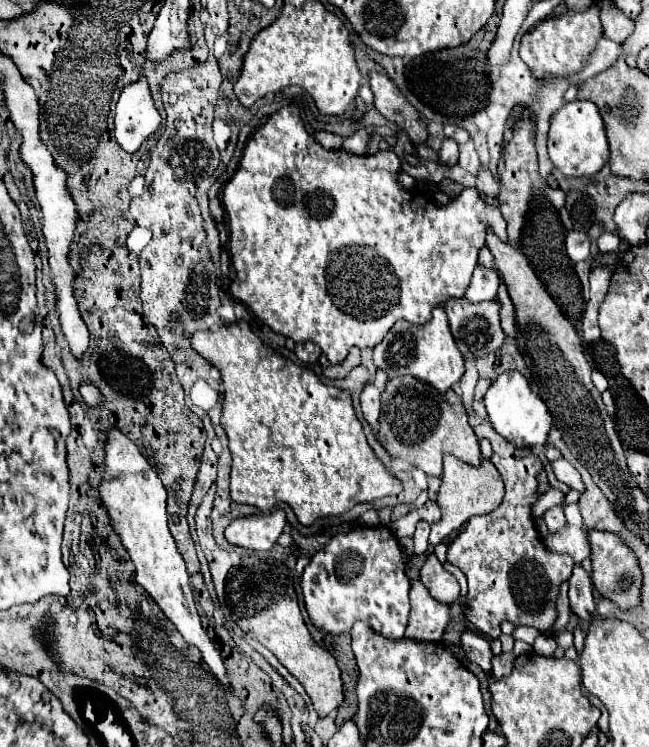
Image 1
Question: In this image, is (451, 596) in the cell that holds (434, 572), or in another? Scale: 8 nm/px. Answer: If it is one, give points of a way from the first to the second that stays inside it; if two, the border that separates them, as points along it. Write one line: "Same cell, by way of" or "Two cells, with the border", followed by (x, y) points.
Same cell, by way of (444, 585)

